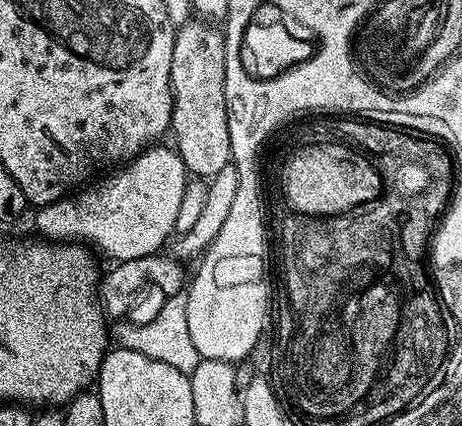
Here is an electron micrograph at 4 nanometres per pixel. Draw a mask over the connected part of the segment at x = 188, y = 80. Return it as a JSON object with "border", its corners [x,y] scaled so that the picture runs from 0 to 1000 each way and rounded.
{"border":[[[407,47],[403,56],[385,63],[379,77],[379,101],[374,103],[374,160],[370,162],[370,223],[379,228],[374,235],[374,263],[370,265],[370,303],[368,312],[379,315],[377,350],[383,354],[387,371],[400,385],[407,411],[420,413],[431,423],[455,420],[459,408],[478,404],[478,394],[502,387],[500,340],[496,338],[496,282],[491,279],[491,256],[487,254],[487,77],[474,70],[472,59],[459,56],[448,47]]]}

